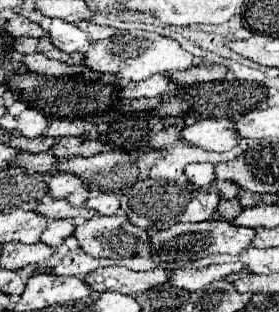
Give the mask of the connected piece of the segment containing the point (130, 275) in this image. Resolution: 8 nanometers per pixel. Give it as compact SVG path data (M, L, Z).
M100 267L94 273L86 275L84 281L92 285L94 291L120 291L124 295L136 295L148 291L156 285L162 285L170 279L170 269L150 269L144 273L130 271L126 267Z

